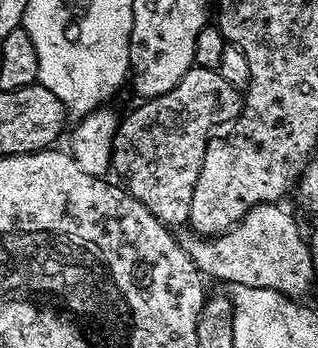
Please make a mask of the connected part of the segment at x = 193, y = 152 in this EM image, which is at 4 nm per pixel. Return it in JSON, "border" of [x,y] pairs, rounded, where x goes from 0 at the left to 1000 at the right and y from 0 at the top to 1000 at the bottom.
{"border":[[[594,195],[579,224],[566,224],[566,236],[553,236],[553,247],[528,259],[528,270],[469,279],[456,293],[437,296],[447,302],[425,322],[381,336],[371,379],[358,388],[358,428],[346,445],[355,491],[371,491],[368,514],[494,632],[525,649],[582,647],[597,629],[604,546],[629,500],[642,431],[667,402],[660,376],[682,356],[720,359],[745,345],[748,330],[761,325],[764,296],[764,267],[736,253],[730,236],[708,230],[682,195]]]}

